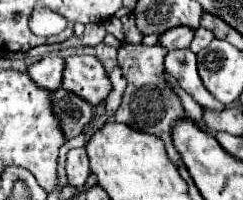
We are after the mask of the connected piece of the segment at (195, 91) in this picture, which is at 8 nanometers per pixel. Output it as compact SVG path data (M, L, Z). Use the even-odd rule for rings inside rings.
M190 49L170 51L166 55L166 71L178 81L178 85L194 97L194 101L208 111L222 111L224 105L218 103L206 87L202 87L202 81L196 71L196 55Z

